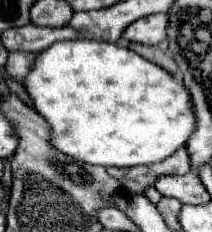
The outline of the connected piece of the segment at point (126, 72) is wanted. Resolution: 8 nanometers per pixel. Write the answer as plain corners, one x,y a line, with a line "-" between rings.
86,38
56,42
36,56
22,84
32,98
34,110
48,122
50,144
62,154
86,164
122,168
162,162
172,152
176,152
176,148
188,142
196,126
190,108
190,94
182,82
122,44
96,42

